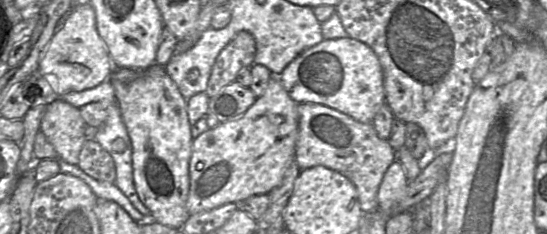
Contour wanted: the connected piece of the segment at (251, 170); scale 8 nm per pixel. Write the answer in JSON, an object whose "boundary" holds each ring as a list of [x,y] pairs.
{"boundary":[[[271,76],[264,93],[240,118],[221,122],[193,139],[189,163],[190,187],[186,202],[190,215],[226,203],[241,202],[253,195],[269,194],[280,186],[287,169],[295,160],[298,132],[298,103],[291,99],[279,77]]]}

